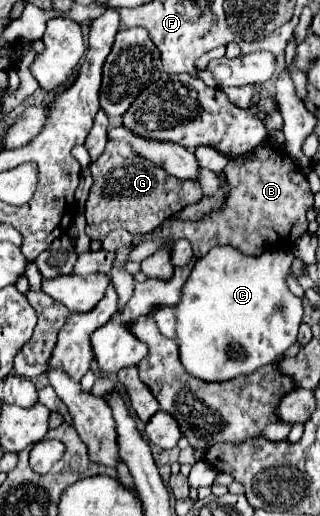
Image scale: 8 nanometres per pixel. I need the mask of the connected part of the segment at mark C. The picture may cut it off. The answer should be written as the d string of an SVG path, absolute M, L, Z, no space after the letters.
M215 246L211 248L203 258L199 258L191 270L191 276L187 278L185 286L183 286L183 298L177 304L177 344L179 344L179 354L181 354L181 362L185 366L185 370L195 376L201 378L205 382L227 382L233 380L237 376L247 376L251 372L255 372L257 368L271 364L275 358L279 358L289 346L293 346L297 342L297 328L301 324L301 316L303 316L303 306L301 306L301 298L297 298L289 286L287 286L287 276L291 274L291 260L293 260L293 252L282 248L268 248L265 254L261 256L247 256L243 252L239 252L237 248L223 248L223 246Z

